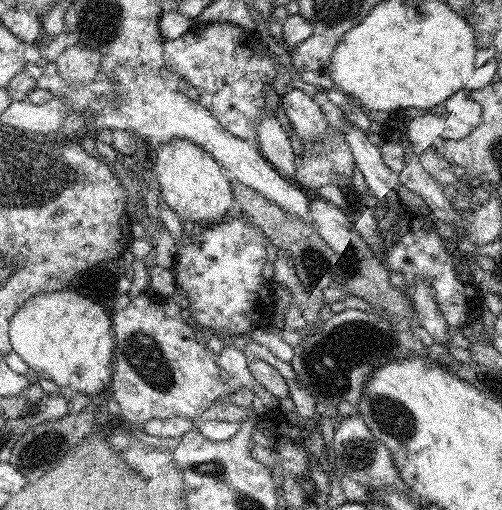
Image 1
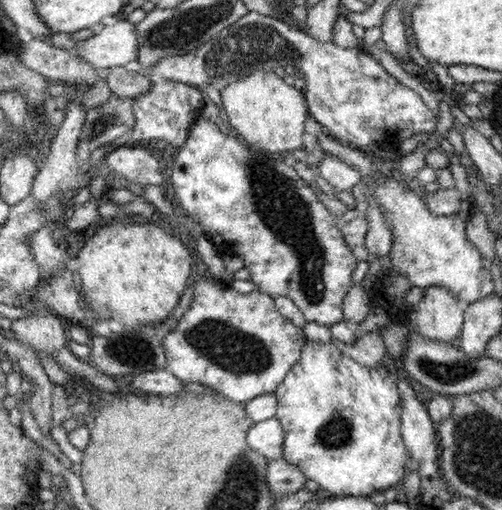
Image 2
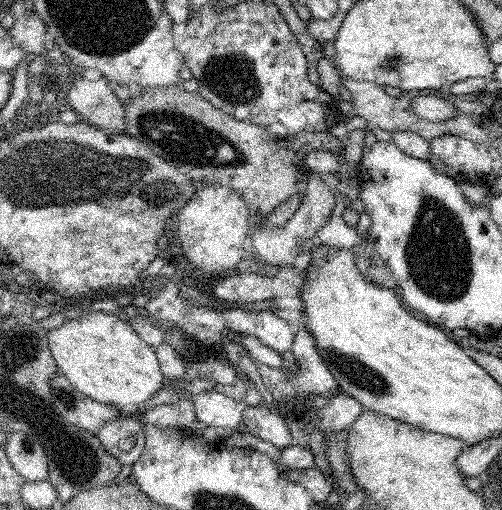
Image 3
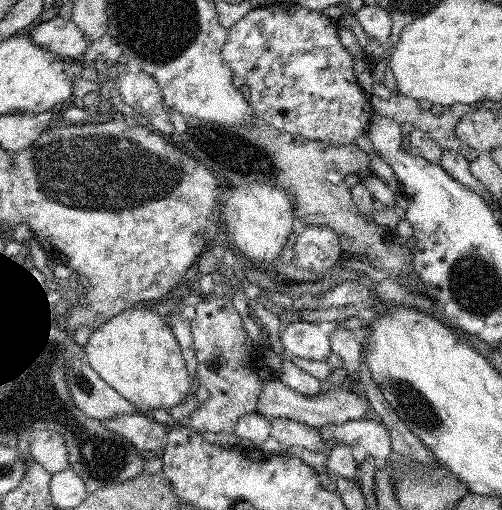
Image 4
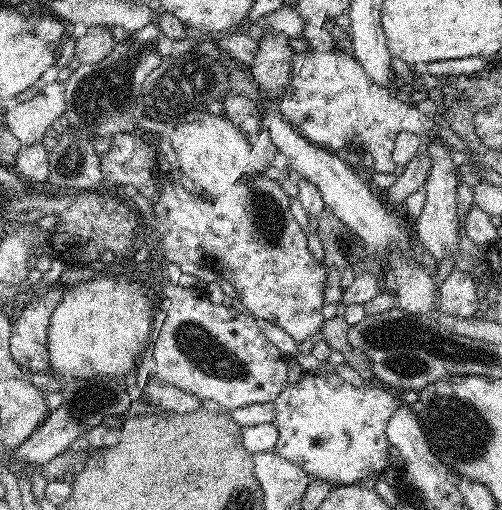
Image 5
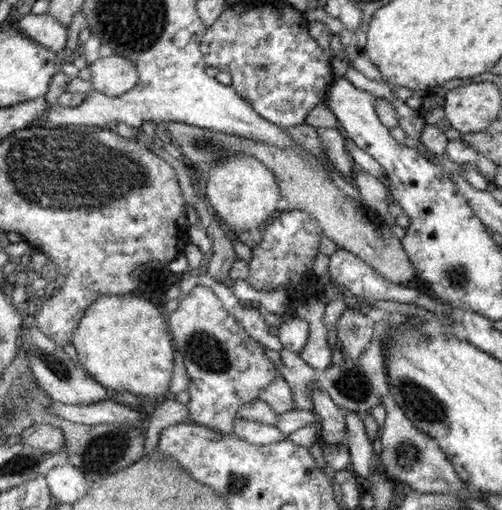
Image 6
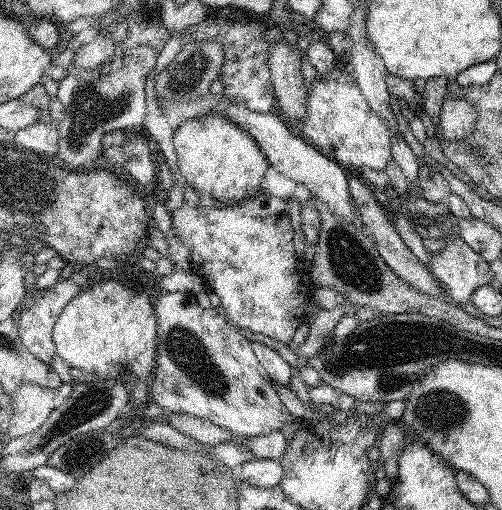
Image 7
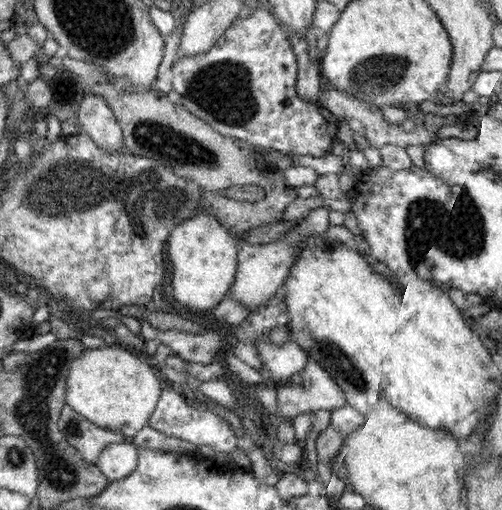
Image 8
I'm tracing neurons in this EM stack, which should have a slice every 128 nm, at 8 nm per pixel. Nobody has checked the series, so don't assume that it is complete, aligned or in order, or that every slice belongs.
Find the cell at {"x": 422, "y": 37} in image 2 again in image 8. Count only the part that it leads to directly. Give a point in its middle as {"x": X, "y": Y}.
{"x": 392, "y": 51}

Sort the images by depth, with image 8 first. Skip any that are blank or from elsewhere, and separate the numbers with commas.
8, 3, 4, 6, 1, 7, 5, 2

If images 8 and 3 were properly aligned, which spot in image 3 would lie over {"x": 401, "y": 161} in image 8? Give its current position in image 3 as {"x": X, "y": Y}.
{"x": 410, "y": 151}

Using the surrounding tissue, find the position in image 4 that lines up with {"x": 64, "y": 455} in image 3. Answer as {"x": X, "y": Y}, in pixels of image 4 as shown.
{"x": 85, "y": 454}

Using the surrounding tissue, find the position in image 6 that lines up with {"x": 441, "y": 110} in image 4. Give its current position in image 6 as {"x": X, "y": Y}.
{"x": 418, "y": 92}

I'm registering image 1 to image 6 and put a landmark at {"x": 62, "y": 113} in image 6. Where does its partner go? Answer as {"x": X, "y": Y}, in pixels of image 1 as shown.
{"x": 20, "y": 111}

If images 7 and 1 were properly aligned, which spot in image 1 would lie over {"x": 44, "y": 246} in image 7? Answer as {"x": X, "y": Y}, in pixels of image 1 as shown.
{"x": 13, "y": 239}

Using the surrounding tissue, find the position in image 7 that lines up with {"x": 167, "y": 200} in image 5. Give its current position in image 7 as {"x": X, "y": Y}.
{"x": 164, "y": 193}

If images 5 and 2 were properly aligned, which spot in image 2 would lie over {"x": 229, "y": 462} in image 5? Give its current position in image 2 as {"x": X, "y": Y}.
{"x": 221, "y": 454}

